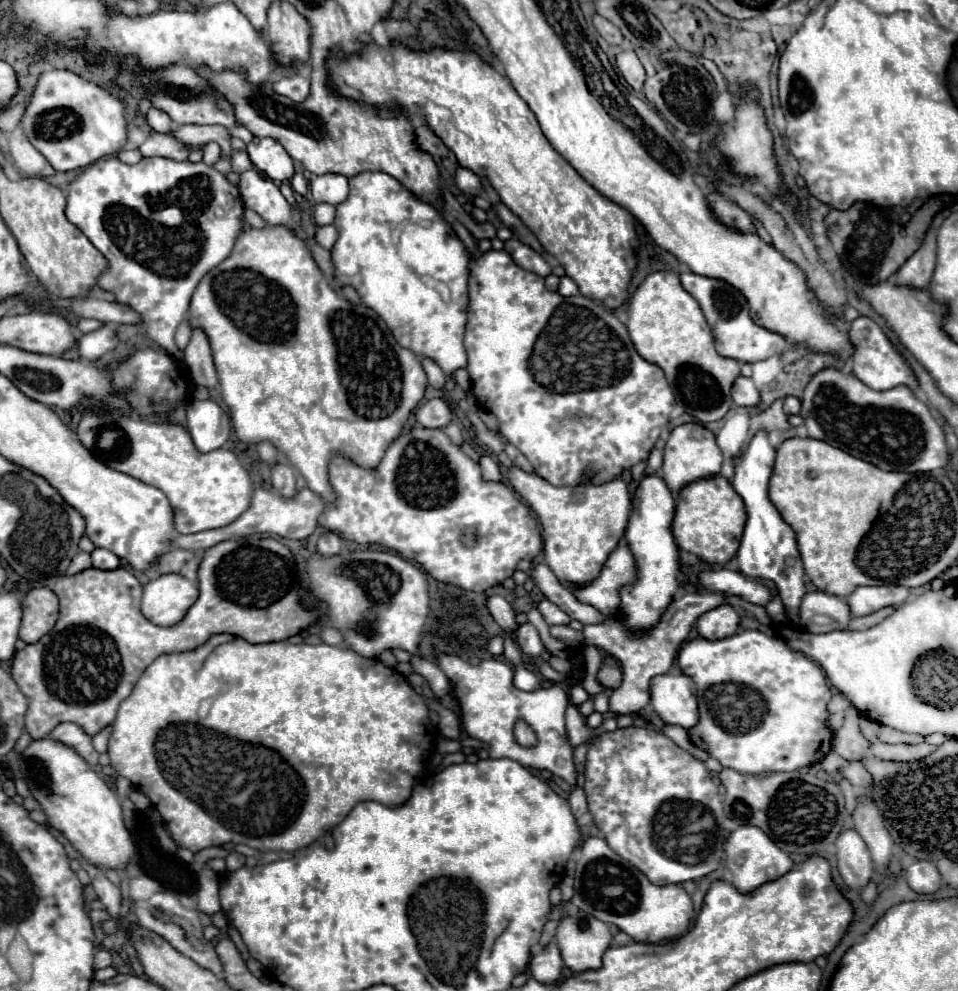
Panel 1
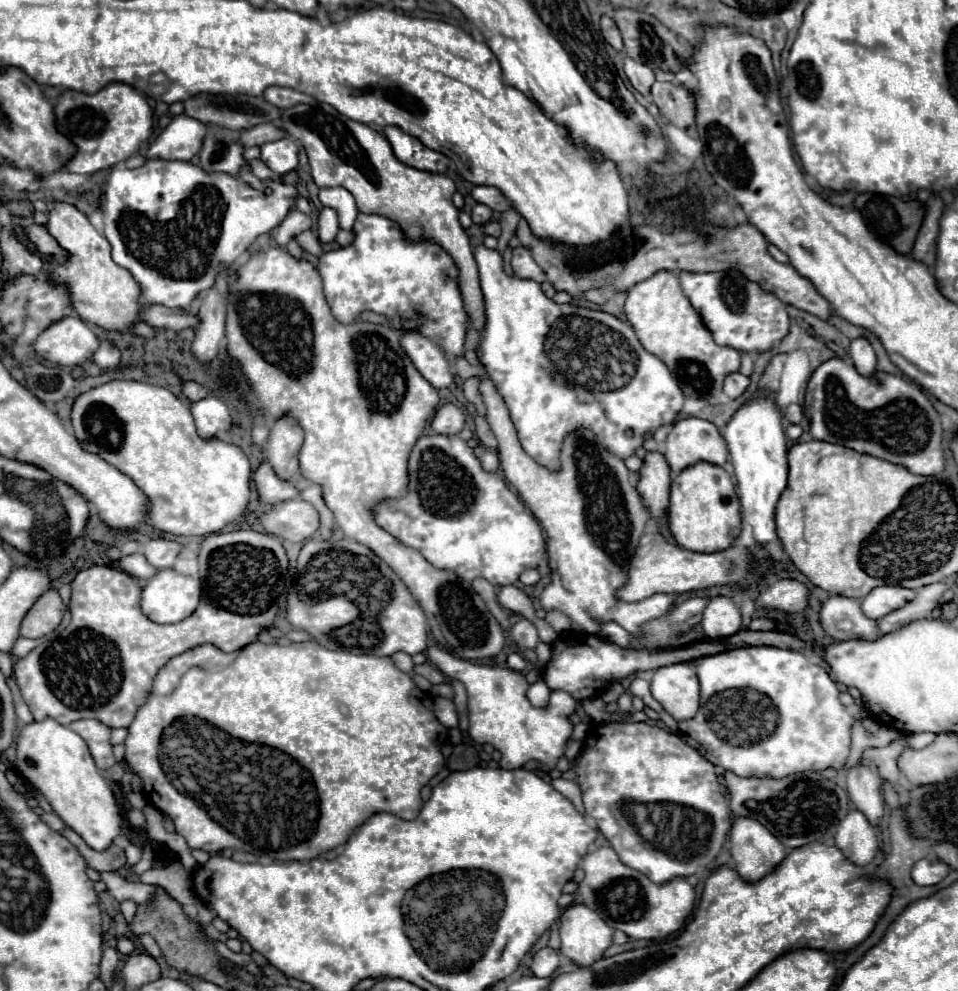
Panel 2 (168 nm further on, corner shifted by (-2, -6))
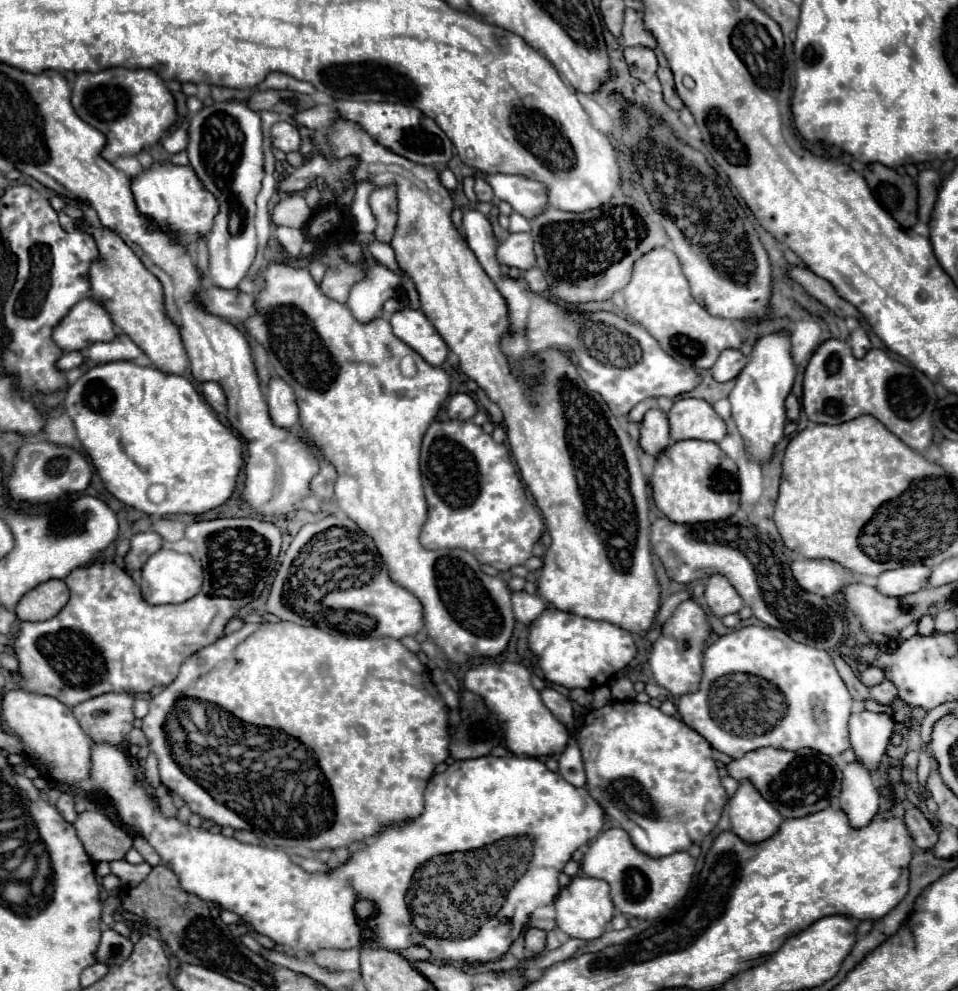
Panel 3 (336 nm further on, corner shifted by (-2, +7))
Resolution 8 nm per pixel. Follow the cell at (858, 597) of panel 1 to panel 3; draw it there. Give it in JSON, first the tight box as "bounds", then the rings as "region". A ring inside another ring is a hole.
{"bounds":[876,564,930,596],"region":[[[912,564],[912,566],[900,566],[894,570],[886,570],[878,576],[876,588],[880,592],[886,592],[886,596],[906,596],[910,592],[918,592],[926,588],[930,582],[930,566],[924,564]]]}

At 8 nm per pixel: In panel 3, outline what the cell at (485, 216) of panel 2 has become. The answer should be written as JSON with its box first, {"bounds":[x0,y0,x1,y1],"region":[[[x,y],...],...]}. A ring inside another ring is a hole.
{"bounds":[474,178,494,202],"region":[[[476,178],[474,190],[476,190],[476,196],[478,196],[478,200],[480,200],[480,202],[492,202],[494,192],[492,192],[490,184],[488,184],[484,178]]]}

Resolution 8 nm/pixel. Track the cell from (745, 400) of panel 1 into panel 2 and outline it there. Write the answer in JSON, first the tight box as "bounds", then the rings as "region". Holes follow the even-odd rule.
{"bounds":[724,373,750,399],"region":[[[732,373],[732,375],[728,375],[726,381],[724,381],[724,393],[726,393],[730,399],[738,399],[738,397],[746,391],[748,385],[750,385],[750,379],[748,379],[748,377],[744,377],[742,373]]]}

